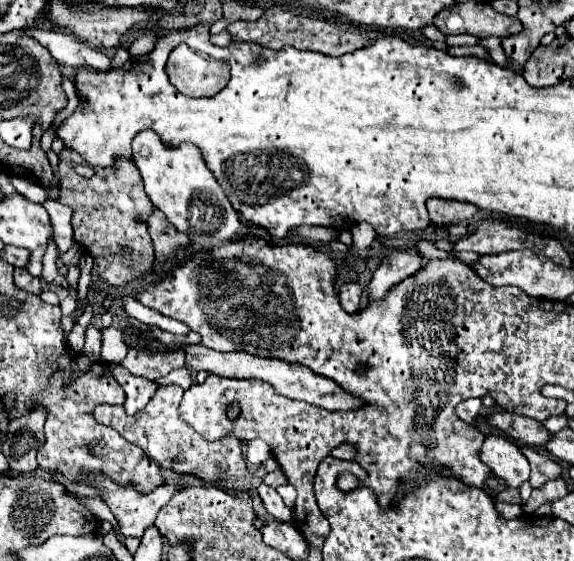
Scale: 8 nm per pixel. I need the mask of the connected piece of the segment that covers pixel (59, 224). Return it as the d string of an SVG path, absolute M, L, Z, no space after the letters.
M47 199L43 203L43 207L51 215L55 245L59 249L59 267L61 267L63 265L61 263L61 255L67 253L71 249L71 245L73 245L73 237L71 237L71 209L61 205L59 201L53 201L53 199Z

